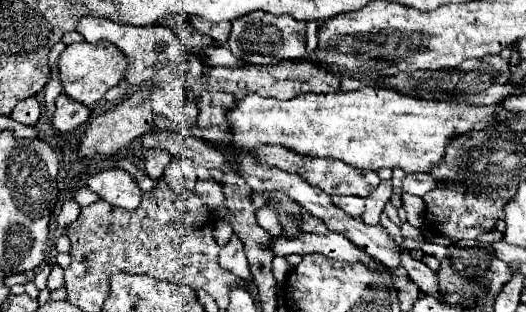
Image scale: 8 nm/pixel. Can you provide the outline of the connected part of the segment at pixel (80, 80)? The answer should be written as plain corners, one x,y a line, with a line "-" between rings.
101,40
101,42
79,42
79,44
71,44
67,46
67,50
61,54
59,58
59,70
61,70
61,82
63,82
63,92
85,104
85,106
93,106
95,102
99,102
105,92
113,86
117,86
125,76
125,70
127,70
127,58
125,54
113,46
111,42
107,40

